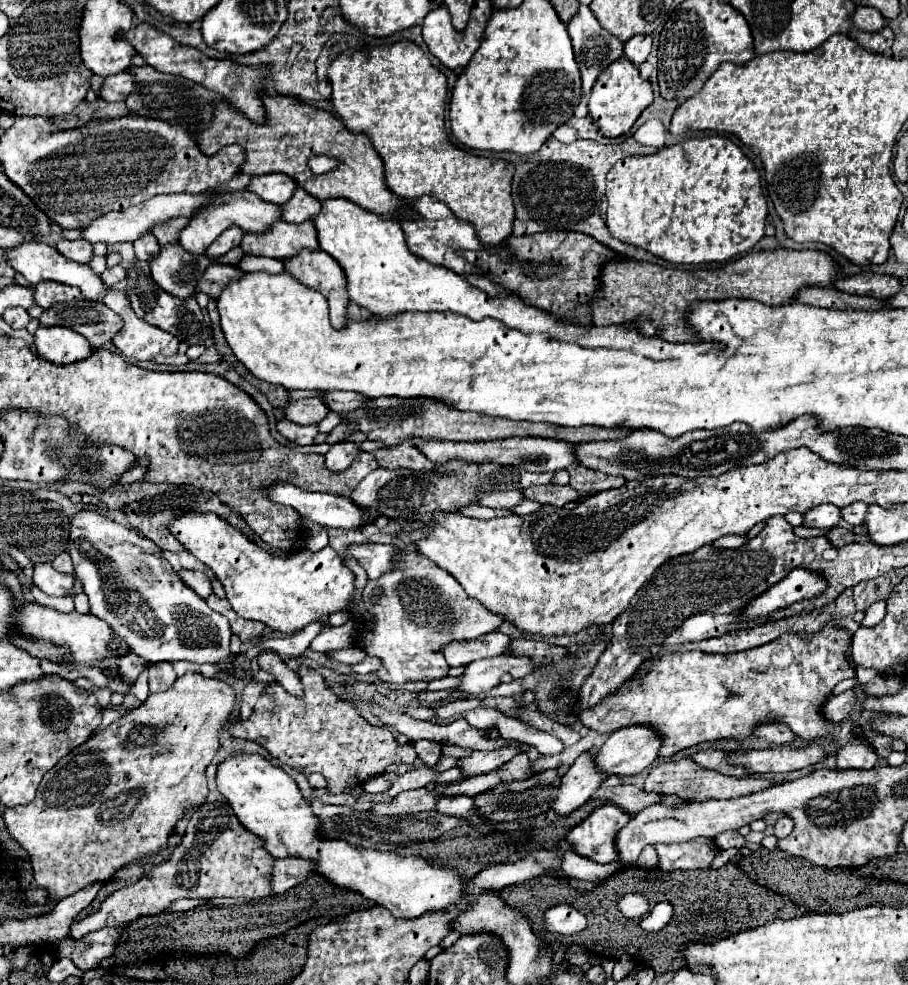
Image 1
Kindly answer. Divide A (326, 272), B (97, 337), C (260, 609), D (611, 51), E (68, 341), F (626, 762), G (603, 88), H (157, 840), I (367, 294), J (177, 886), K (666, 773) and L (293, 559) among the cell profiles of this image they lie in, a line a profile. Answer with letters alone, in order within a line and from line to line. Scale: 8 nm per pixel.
A
B
C L
D
E
F
G
H
I
J
K

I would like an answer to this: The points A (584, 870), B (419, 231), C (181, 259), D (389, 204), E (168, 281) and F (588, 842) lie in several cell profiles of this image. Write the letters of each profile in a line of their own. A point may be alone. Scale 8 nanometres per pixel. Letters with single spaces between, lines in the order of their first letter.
A
B
C E
D
F

